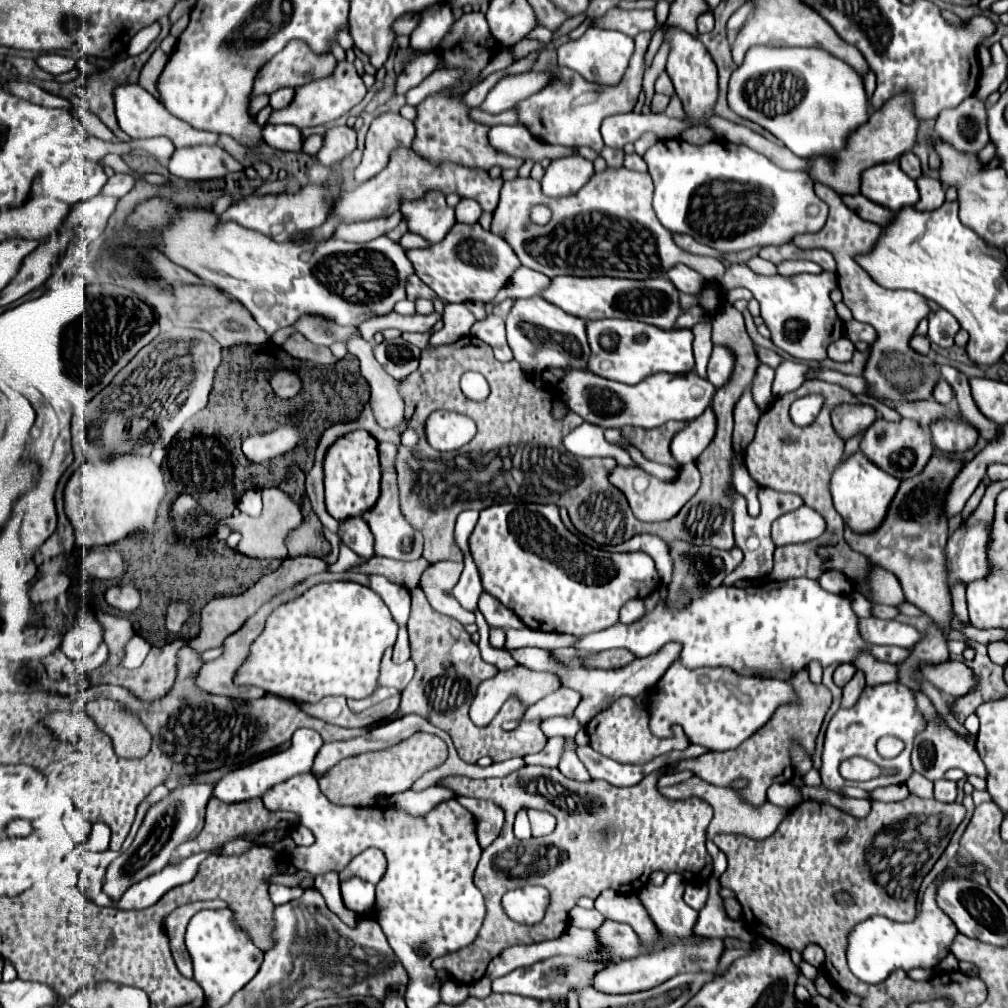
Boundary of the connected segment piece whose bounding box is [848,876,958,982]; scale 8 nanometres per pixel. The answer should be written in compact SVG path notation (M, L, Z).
M938 876L928 886L928 890L924 892L920 912L910 924L898 924L884 916L874 916L860 922L854 928L848 944L848 966L854 976L858 976L864 982L884 982L888 974L896 968L934 968L948 956L948 948L958 930L954 922L936 906L936 886L940 884L940 880L942 876Z

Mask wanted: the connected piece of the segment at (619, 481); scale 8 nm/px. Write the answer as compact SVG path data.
M684 464L678 472L678 478L672 482L662 482L658 478L654 478L652 474L644 472L642 468L624 468L624 466L616 466L608 480L624 492L624 496L628 498L628 504L634 512L634 516L642 522L660 522L660 520L668 520L672 516L676 516L680 512L680 508L696 494L698 486L700 486L700 472L696 468L696 464Z

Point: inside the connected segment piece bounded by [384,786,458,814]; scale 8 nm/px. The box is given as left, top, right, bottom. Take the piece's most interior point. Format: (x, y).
(420, 802)

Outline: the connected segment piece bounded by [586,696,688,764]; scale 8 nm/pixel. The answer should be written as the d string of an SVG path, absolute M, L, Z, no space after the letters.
M622 696L620 700L616 700L610 708L606 708L604 712L596 714L594 720L586 726L586 732L590 736L590 746L600 754L614 758L623 764L646 764L652 758L678 750L680 744L678 740L688 740L684 734L683 728L679 725L672 726L674 736L672 738L656 738L650 728L648 728L648 714L642 712L644 708L640 708L632 698Z

